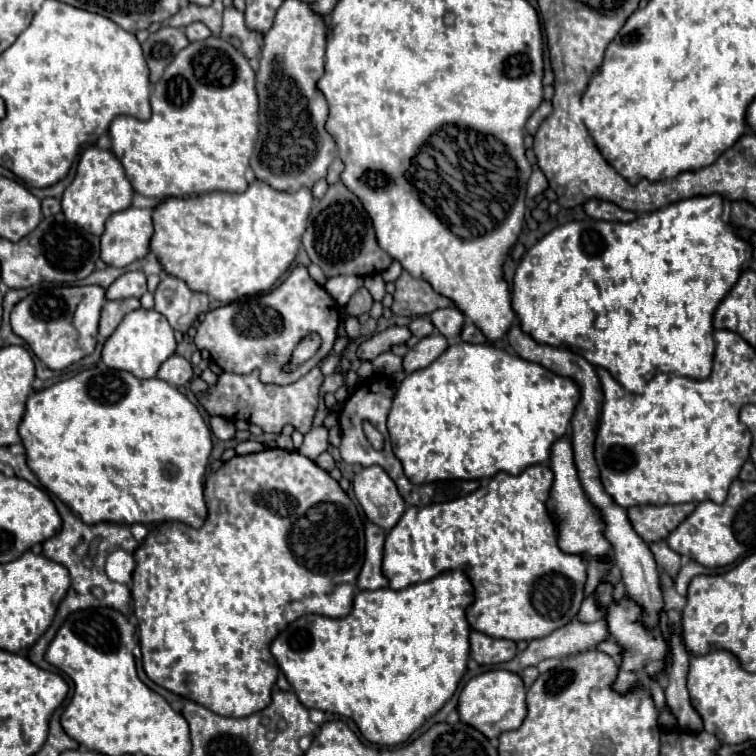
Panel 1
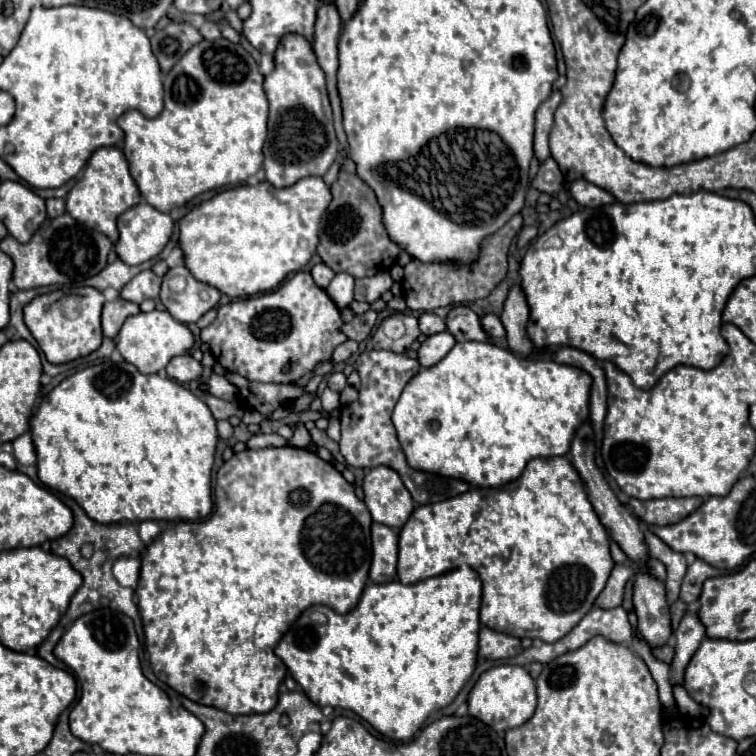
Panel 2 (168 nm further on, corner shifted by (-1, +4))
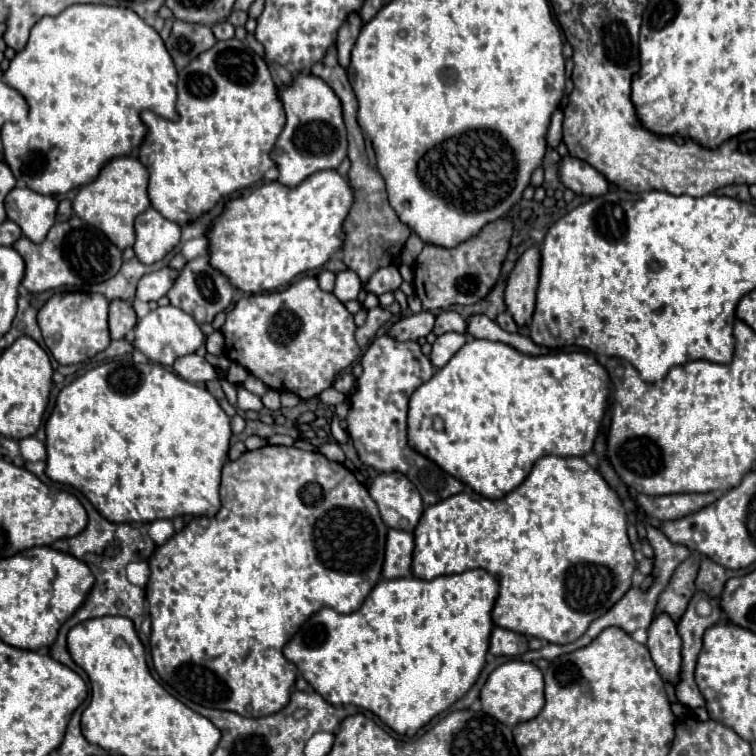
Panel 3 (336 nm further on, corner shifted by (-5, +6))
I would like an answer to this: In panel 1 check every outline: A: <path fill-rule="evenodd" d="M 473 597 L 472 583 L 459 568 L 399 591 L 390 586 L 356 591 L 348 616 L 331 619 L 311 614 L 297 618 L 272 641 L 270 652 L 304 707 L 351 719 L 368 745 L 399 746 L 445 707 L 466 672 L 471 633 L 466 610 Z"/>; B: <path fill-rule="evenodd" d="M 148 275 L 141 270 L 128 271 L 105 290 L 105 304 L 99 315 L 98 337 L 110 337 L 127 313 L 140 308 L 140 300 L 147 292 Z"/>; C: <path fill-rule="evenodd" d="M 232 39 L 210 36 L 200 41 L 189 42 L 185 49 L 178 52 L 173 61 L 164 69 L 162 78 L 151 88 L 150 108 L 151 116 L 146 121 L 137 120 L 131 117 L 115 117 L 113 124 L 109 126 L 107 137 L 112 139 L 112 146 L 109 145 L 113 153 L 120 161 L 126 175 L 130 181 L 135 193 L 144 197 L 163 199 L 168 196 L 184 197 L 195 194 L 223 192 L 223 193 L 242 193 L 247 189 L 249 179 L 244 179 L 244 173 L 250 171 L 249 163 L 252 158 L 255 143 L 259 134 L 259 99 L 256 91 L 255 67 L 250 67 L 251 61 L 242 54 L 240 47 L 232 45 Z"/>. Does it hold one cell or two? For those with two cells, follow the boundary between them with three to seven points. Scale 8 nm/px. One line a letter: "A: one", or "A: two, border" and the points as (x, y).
A: one
B: two, border (138, 298), (130, 296), (106, 300)
C: one

